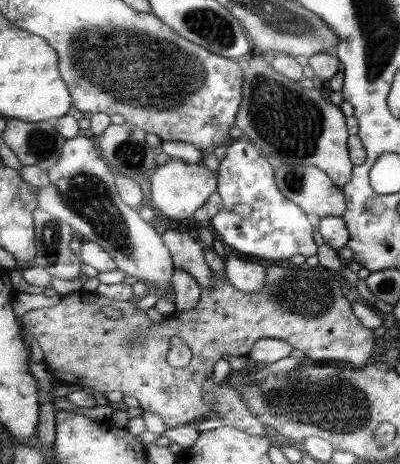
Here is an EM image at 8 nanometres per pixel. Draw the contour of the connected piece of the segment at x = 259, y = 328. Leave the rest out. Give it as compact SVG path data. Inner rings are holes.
M293 265L267 267L267 285L261 291L241 291L231 281L227 281L225 275L213 277L213 285L203 287L201 301L195 309L191 309L189 313L177 309L173 315L165 315L165 319L161 323L151 321L149 315L139 309L137 301L123 301L123 303L111 301L111 299L101 297L97 291L89 293L89 291L81 289L71 295L63 295L63 301L55 307L29 311L23 317L23 327L27 329L29 339L37 339L37 343L43 351L47 371L55 379L63 381L65 385L73 385L77 389L83 389L83 387L95 389L95 393L121 391L125 397L137 397L141 401L141 409L159 415L169 431L185 427L185 425L195 425L195 419L199 419L199 417L205 417L209 421L215 417L215 419L223 419L225 427L237 427L255 437L267 437L267 435L273 435L273 431L269 427L265 427L253 415L247 401L235 389L231 389L227 379L221 383L213 381L215 363L225 353L249 357L259 339L283 339L283 341L289 341L295 349L303 351L307 359L313 359L313 361L329 359L329 361L339 361L339 363L349 361L355 369L359 369L359 367L365 367L367 361L373 357L373 349L377 343L375 329L365 327L355 317L353 301L349 301L343 295L341 277L337 273L333 273L325 267L311 269L311 267L293 267ZM103 305L113 305L113 307L121 309L123 319L119 319L119 321L103 319L101 311L99 311ZM173 335L181 337L193 353L191 363L183 369L175 369L165 363L167 349L169 349ZM205 393L215 395L213 405L205 403Z

